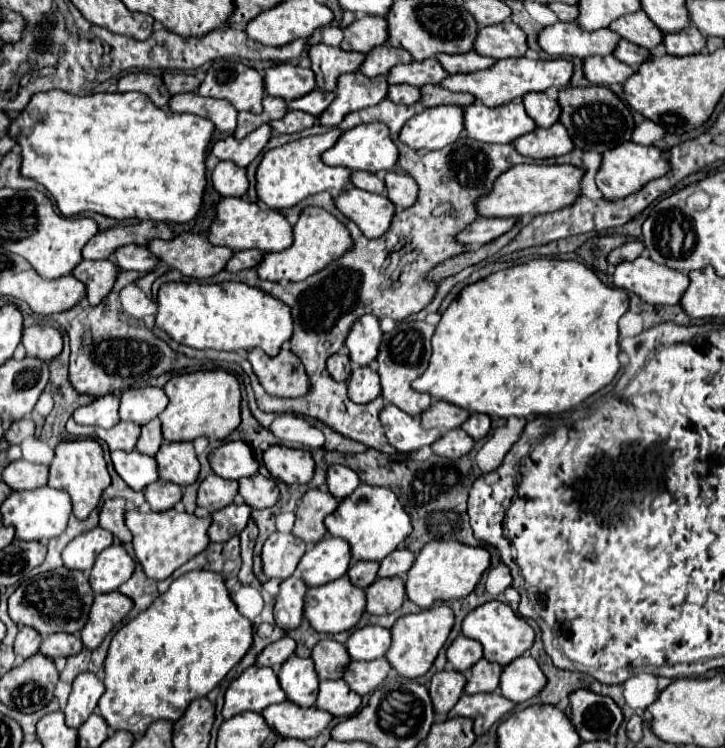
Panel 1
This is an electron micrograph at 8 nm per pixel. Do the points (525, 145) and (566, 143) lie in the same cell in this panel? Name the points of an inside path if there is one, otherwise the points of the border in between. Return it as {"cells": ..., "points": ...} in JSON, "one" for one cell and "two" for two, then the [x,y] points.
{"cells":"one","points":[[527,149]]}

